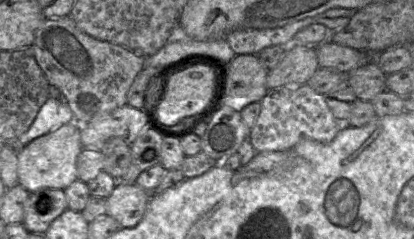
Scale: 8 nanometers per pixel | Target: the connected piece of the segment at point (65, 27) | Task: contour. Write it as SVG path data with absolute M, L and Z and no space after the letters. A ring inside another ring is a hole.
M70 16L45 19L37 30L35 40L30 47L33 48L35 59L47 81L69 105L74 122L78 125L87 125L93 120L99 120L108 115L116 108L127 105L128 91L137 74L145 67L144 56L124 46L93 38L77 28Z

